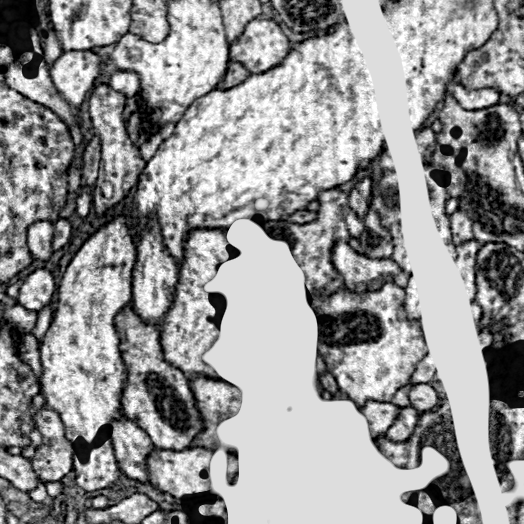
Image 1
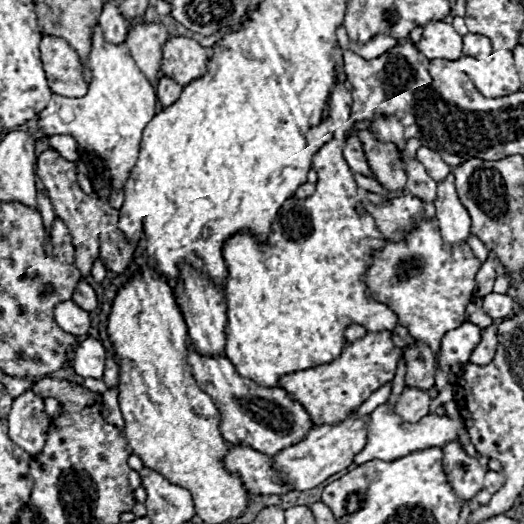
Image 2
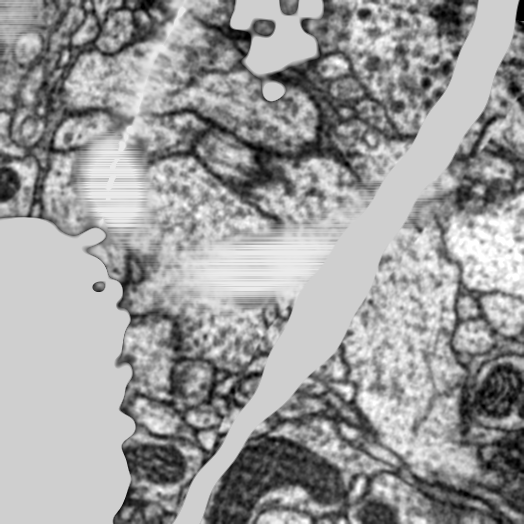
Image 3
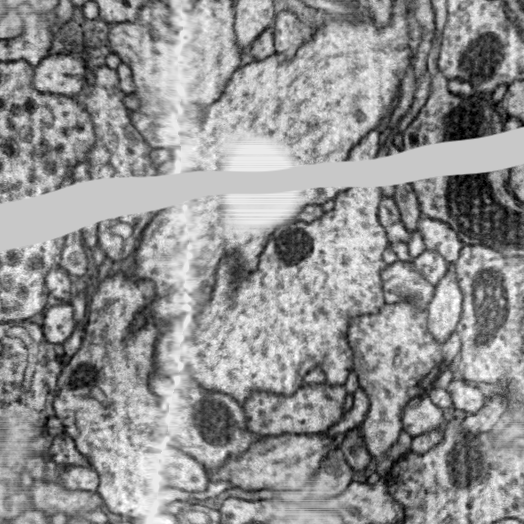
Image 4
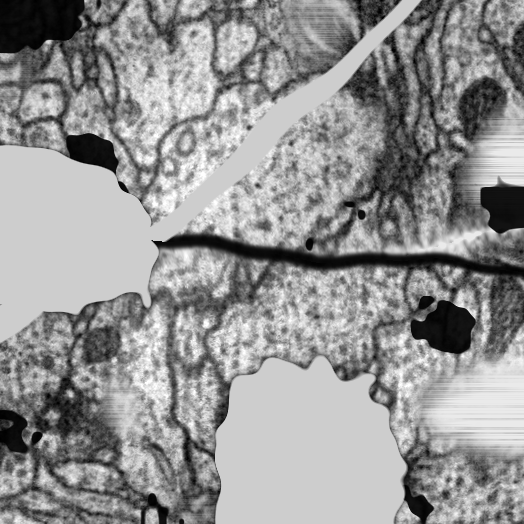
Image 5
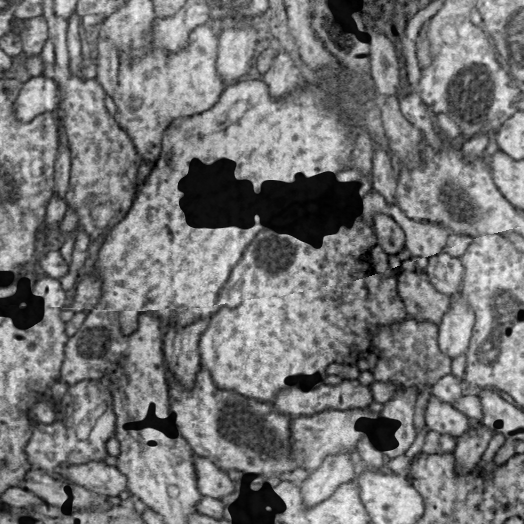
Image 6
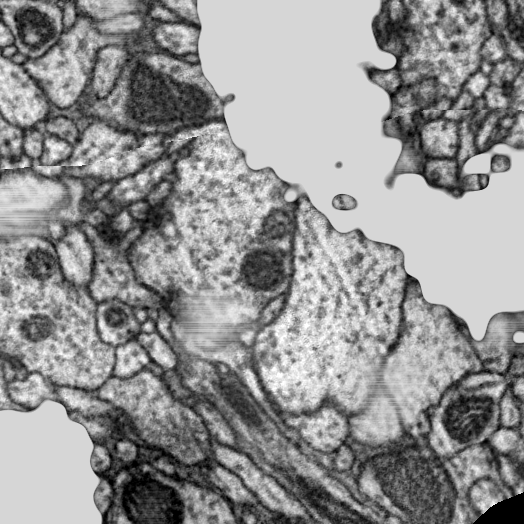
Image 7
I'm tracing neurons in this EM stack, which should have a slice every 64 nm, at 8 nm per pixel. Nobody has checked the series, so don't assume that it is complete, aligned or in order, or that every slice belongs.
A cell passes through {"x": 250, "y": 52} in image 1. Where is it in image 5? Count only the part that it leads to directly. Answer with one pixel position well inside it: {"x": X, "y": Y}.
{"x": 277, "y": 75}

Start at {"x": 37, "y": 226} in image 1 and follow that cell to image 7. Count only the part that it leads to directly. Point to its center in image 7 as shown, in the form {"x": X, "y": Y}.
{"x": 441, "y": 172}

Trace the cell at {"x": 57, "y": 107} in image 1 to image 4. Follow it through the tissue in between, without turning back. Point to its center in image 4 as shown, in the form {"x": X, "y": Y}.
{"x": 33, "y": 46}

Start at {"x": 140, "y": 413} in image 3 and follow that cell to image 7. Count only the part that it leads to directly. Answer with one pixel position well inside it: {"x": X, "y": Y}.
{"x": 75, "y": 257}

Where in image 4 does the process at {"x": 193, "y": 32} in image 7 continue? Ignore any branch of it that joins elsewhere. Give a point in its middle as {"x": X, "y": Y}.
{"x": 189, "y": 477}

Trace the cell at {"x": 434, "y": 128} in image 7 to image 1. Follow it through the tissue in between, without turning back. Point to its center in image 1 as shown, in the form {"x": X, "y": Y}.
{"x": 37, "y": 291}

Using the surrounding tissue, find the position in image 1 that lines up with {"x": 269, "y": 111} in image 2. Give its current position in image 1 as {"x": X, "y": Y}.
{"x": 327, "y": 128}

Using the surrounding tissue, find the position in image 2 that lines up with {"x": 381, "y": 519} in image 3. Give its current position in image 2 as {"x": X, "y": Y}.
{"x": 389, "y": 14}

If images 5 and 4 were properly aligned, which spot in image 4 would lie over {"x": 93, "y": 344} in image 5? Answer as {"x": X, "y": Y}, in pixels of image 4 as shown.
{"x": 77, "y": 374}

